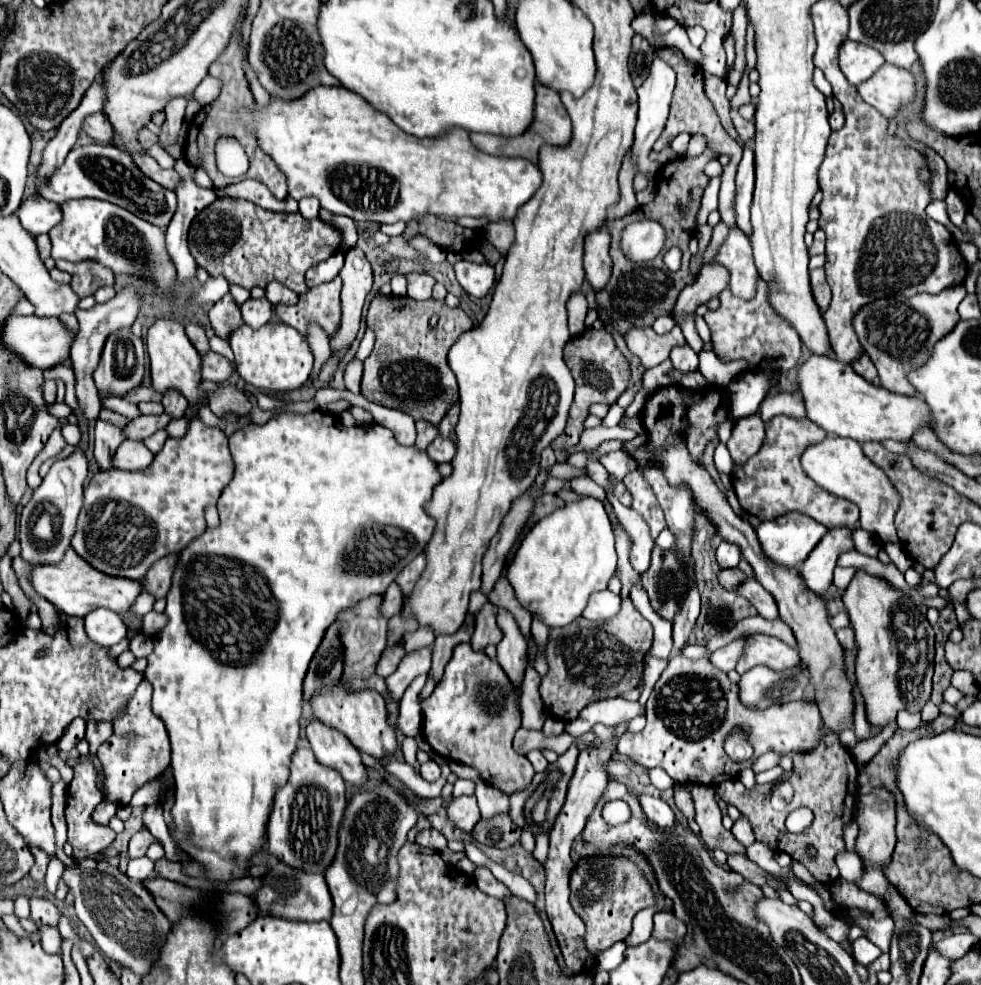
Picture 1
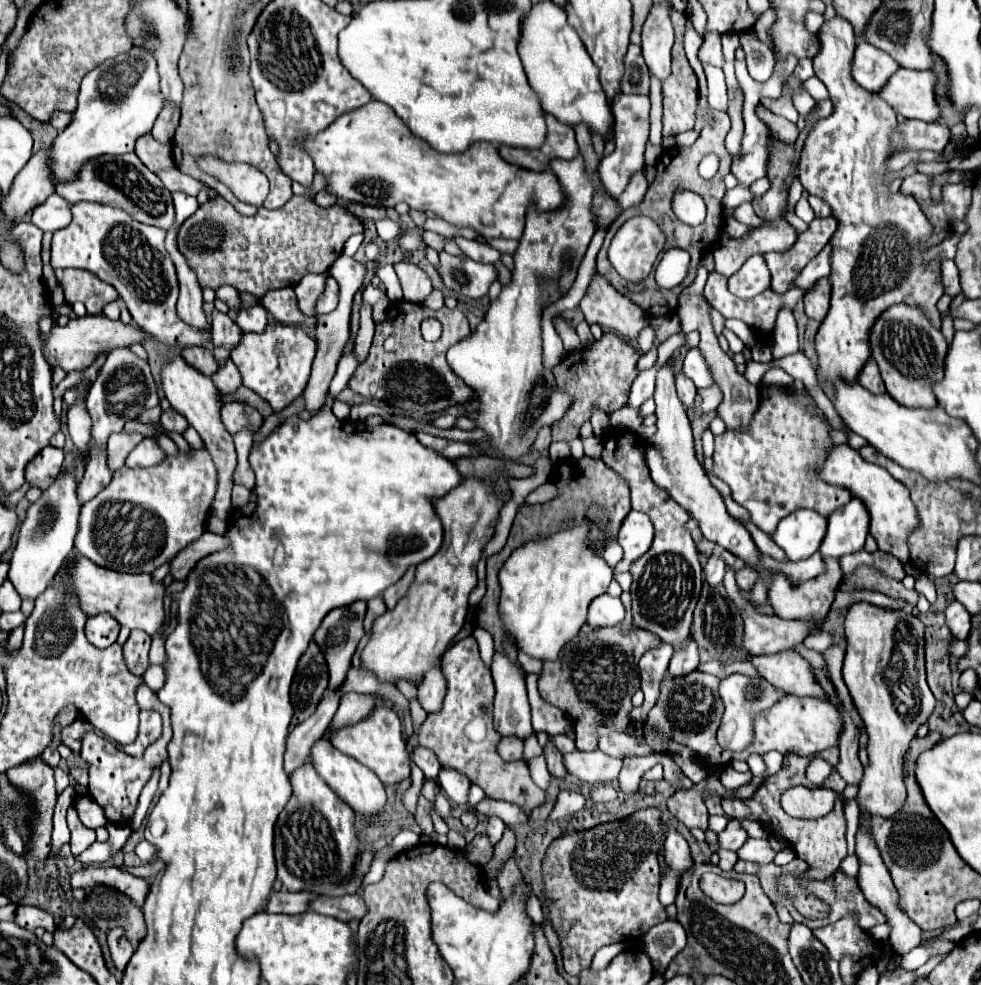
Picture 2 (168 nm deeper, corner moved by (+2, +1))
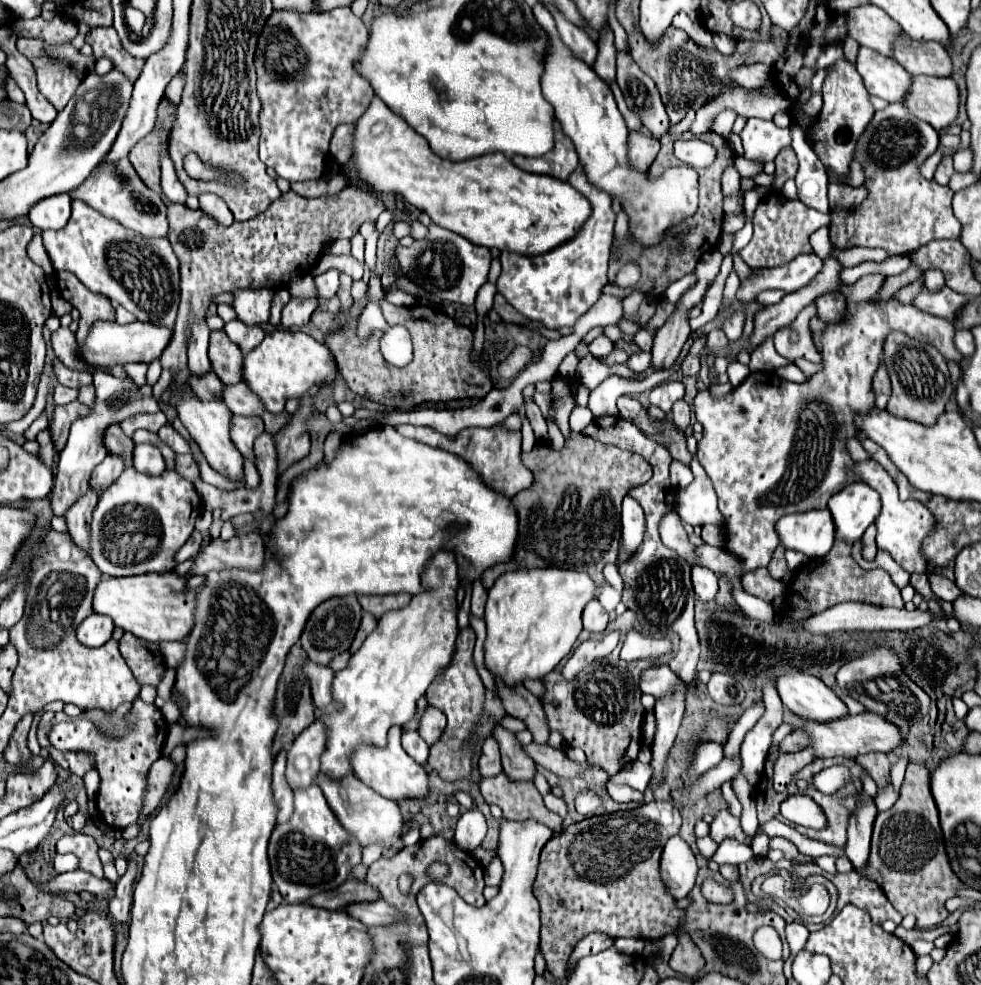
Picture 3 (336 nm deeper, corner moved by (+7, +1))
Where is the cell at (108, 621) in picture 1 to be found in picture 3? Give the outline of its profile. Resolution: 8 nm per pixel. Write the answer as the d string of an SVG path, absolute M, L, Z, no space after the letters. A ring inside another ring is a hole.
M93 613L77 627L77 641L85 647L101 647L111 639L113 627L115 625L109 617Z

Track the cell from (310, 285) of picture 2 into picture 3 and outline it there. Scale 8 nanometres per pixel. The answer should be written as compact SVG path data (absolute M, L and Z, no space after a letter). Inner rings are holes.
M291 299L281 315L283 329L297 329L309 323L311 313L317 309L317 299Z

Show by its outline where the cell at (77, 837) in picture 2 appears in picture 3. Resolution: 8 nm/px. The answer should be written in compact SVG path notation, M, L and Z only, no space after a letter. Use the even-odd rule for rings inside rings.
M73 833L65 835L57 841L57 853L73 853L79 859L77 869L87 871L99 879L103 879L103 865L97 855L97 843L93 837L85 833Z

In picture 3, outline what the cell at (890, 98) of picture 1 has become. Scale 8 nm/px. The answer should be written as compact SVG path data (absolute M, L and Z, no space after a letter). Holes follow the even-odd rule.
M913 77L911 89L903 103L915 117L933 125L933 129L947 129L959 113L959 87L951 77Z

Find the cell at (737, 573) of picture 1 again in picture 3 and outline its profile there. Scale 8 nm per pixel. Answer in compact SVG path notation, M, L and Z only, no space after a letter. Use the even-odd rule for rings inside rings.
M755 569L755 571L749 571L743 577L743 589L749 595L755 595L755 597L771 603L775 597L781 597L783 595L785 583L773 579L767 569Z

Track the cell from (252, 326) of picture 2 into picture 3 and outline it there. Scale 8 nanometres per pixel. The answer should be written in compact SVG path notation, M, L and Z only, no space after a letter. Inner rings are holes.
M233 319L229 321L225 327L225 333L227 337L239 345L239 349L243 353L249 353L253 347L257 347L257 343L261 343L261 339L265 337L263 329L261 327L251 327L251 325L245 325L241 319Z

